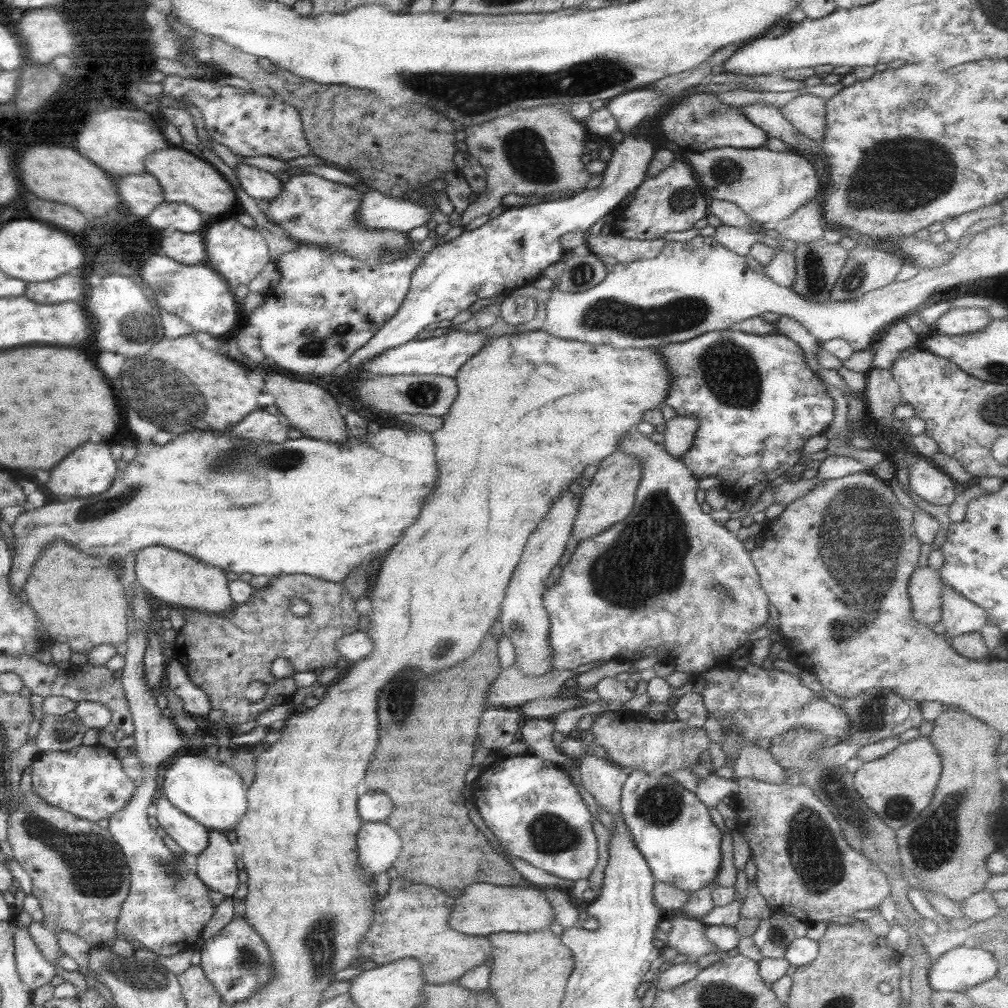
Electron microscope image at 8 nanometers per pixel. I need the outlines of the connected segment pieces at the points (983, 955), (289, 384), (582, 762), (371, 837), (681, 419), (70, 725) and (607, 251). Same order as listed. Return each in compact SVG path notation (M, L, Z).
M951 948L943 952L928 969L929 986L935 990L965 992L983 980L997 976L995 958L979 948Z
M264 368L263 385L260 392L273 396L274 405L279 410L282 420L300 433L301 437L321 439L321 442L343 444L348 435L341 414L337 411L338 403L321 386L306 380L296 380Z
M585 754L576 759L579 770L579 786L589 792L603 810L613 818L620 816L619 795L620 786L617 776L623 771L607 758Z
M362 822L356 832L356 862L362 872L373 880L376 874L391 868L399 846L401 842L390 826L383 822Z
M685 413L678 414L663 423L665 425L661 444L663 450L675 459L683 457L693 442L697 419L692 413Z
M74 711L63 716L43 713L33 742L39 752L67 751L81 745L83 732L87 729Z
M587 234L585 240L585 246L589 250L589 253L597 258L607 256L609 258L615 258L617 263L633 262L641 259L648 259L657 256L661 252L661 246L665 244L665 239L657 237L653 240L637 240L628 239L620 236L611 235L593 235L592 237Z

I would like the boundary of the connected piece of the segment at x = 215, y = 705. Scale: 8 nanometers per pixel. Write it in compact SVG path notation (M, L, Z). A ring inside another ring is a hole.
M369 566L355 568L341 583L324 582L304 575L271 577L267 585L253 589L244 603L223 613L177 608L185 624L176 630L175 641L167 650L181 664L189 680L208 696L212 710L223 712L223 721L234 725L253 721L259 712L272 706L290 704L296 689L292 676L273 678L269 674L269 664L277 656L289 660L295 672L317 672L339 660L336 640L357 631L358 614L354 604L360 595L365 596ZM293 598L309 604L307 615L296 617L289 611L288 604ZM255 680L263 682L267 689L261 699L249 702L242 691Z

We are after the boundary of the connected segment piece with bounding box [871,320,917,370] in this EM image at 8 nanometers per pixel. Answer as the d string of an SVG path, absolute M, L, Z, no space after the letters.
M905 321L894 322L887 327L885 336L875 343L872 368L887 370L899 353L914 347L916 339L916 334L907 326Z

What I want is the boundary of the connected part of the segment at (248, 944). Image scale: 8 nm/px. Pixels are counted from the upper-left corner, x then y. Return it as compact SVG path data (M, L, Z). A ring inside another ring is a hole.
M241 917L233 918L219 934L205 940L199 954L201 970L207 981L213 985L213 990L219 995L221 1002L227 1006L249 999L257 988L269 983L273 977L274 968L267 946Z

